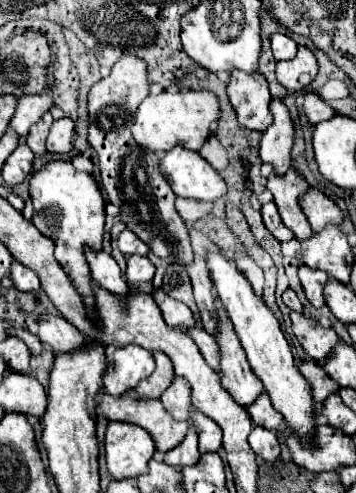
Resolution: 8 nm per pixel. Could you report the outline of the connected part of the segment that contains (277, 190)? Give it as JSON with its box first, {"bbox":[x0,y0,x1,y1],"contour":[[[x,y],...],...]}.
{"bbox":[266,168,312,242],"contour":[[[290,168],[290,172],[286,172],[282,178],[270,174],[266,188],[274,194],[274,202],[278,206],[284,226],[290,228],[300,242],[308,240],[312,236],[312,228],[298,204],[298,198],[310,188],[308,182],[294,168]]]}

